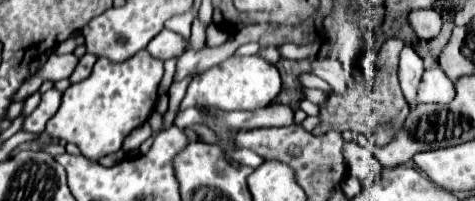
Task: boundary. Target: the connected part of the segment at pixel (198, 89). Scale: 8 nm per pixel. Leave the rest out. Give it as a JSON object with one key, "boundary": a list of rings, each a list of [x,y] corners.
{"boundary":[[[243,56],[227,58],[219,66],[213,66],[193,78],[187,88],[187,94],[179,106],[179,112],[189,106],[213,106],[221,110],[257,110],[269,106],[281,92],[281,74],[277,66],[269,64],[261,56]]]}

